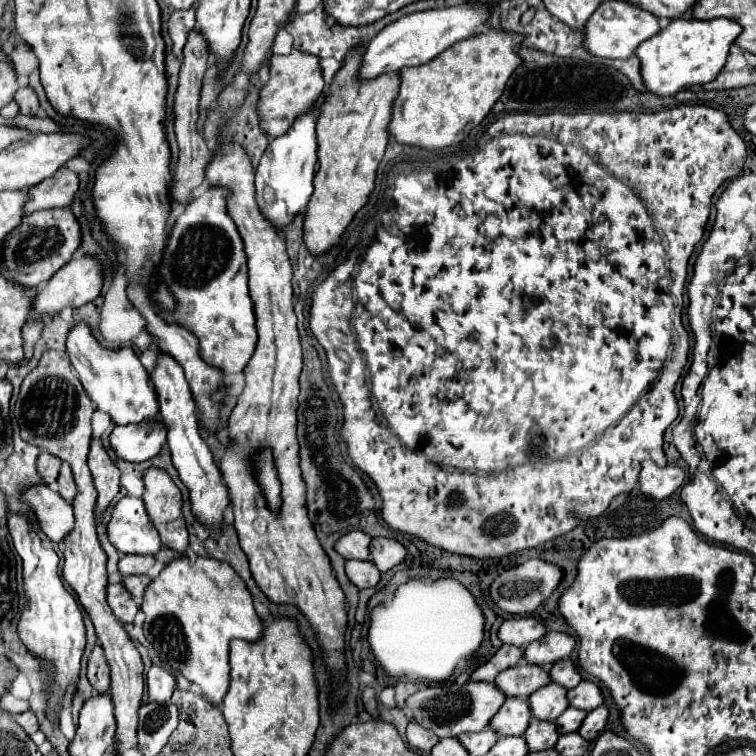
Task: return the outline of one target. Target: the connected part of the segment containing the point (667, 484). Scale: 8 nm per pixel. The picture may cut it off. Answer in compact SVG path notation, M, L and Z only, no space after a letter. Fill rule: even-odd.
M644 461L640 471L640 489L652 499L666 499L686 483L686 473L678 465L656 467L652 461Z

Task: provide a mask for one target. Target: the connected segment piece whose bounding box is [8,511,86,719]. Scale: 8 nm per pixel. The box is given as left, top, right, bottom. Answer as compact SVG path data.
M8 511L8 531L24 563L24 591L28 599L28 605L18 621L18 635L22 643L28 647L28 651L32 651L36 657L52 661L56 669L56 685L50 695L48 715L50 719L58 719L58 713L62 711L64 691L70 681L76 683L80 657L86 647L86 627L82 621L82 609L76 597L66 589L62 577L58 575L58 563L60 563L58 553L44 547L42 539L34 531L28 517L22 513Z

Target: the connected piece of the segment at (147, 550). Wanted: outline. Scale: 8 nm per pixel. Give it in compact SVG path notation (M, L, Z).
M128 495L122 497L112 511L108 537L114 547L126 555L156 555L162 549L162 541L142 499Z

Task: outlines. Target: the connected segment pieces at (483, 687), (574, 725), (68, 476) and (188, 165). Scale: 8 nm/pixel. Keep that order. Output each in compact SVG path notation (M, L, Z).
M468 681L468 683L442 683L436 687L424 687L412 697L408 697L406 707L412 711L412 719L418 721L422 727L432 729L440 739L444 737L458 737L466 731L484 731L490 727L492 717L504 705L506 695L496 689L496 683L484 681Z
M568 707L558 719L556 719L556 725L558 725L558 731L560 733L570 733L570 731L578 731L584 717L588 713L582 711L582 709L576 709L576 707Z
M68 463L62 465L60 469L60 477L58 477L58 485L60 485L60 495L72 503L74 497L76 497L76 483L74 483L74 475L72 475L72 469Z
M194 29L188 35L188 43L184 47L184 63L180 69L180 85L176 91L176 103L174 103L174 131L176 131L176 141L180 147L180 159L174 169L174 185L172 185L172 197L176 203L184 203L194 187L198 187L204 181L204 167L212 159L212 151L208 149L200 129L198 129L198 103L200 103L200 91L202 91L202 79L208 69L208 45L204 37Z

